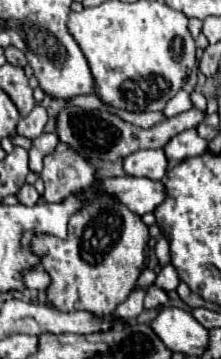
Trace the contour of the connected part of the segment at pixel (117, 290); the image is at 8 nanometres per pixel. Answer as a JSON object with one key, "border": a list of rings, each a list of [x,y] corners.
{"border":[[[96,195],[90,203],[72,215],[68,237],[56,239],[40,235],[32,239],[32,249],[42,255],[42,267],[52,277],[48,297],[60,311],[88,311],[94,317],[112,315],[128,299],[136,279],[148,259],[148,227],[142,219],[110,195]]]}

